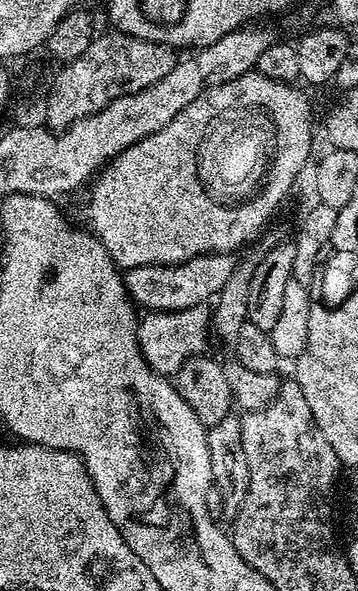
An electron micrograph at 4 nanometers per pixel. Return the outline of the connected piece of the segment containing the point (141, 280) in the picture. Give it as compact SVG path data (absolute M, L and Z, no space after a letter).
M231 252L206 253L180 264L134 266L123 274L123 278L131 300L137 306L145 305L145 310L169 313L211 302L230 279L237 264L237 258Z

